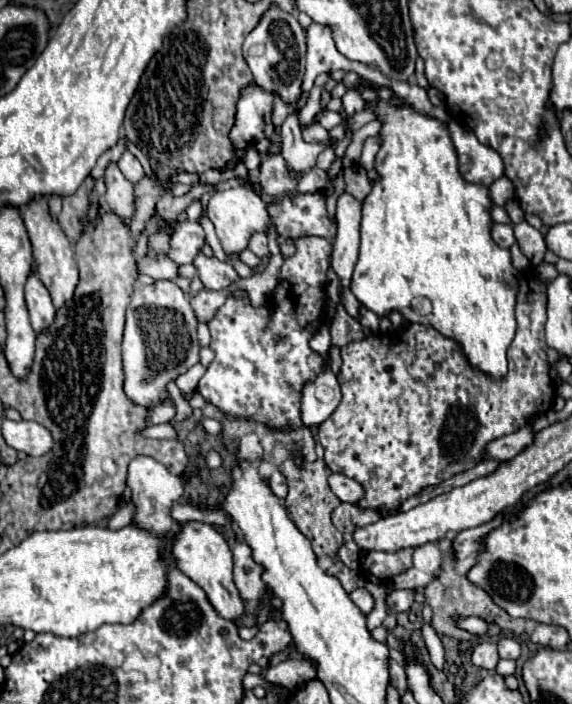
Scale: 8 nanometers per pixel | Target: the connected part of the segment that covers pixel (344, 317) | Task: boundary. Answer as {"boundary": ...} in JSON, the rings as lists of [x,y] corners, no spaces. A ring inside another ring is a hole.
{"boundary":[[[339,304],[337,306],[337,314],[335,314],[335,320],[331,324],[331,346],[345,346],[349,342],[353,342],[353,338],[365,338],[363,330],[361,330],[361,324],[357,320],[353,320],[345,308]]]}

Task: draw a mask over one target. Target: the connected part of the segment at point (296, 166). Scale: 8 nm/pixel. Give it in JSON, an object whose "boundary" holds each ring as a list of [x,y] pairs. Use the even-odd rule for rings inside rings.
{"boundary":[[[293,110],[285,122],[281,124],[279,132],[283,132],[283,158],[287,160],[289,168],[303,176],[315,166],[319,152],[325,148],[323,144],[309,144],[301,136],[299,126],[299,110]]]}

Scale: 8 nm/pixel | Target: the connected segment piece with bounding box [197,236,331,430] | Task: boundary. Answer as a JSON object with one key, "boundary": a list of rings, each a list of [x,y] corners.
{"boundary":[[[301,236],[293,240],[295,254],[285,258],[283,266],[277,272],[277,286],[269,302],[261,308],[253,308],[249,298],[227,298],[227,302],[215,312],[207,322],[211,330],[211,344],[215,358],[207,366],[207,372],[197,384],[197,394],[207,402],[217,406],[227,416],[245,418],[261,422],[273,430],[297,430],[303,428],[301,422],[301,390],[305,384],[313,382],[321,372],[321,356],[311,350],[309,340],[325,324],[325,282],[331,258],[331,244],[319,236]]]}

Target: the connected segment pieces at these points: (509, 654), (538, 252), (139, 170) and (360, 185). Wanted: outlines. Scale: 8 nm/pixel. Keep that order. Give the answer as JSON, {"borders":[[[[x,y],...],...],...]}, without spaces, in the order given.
{"borders":[[[[501,638],[499,640],[499,656],[501,658],[513,658],[517,660],[521,654],[521,646],[515,638]]],[[[525,220],[521,224],[515,224],[513,230],[515,230],[515,238],[517,238],[521,252],[531,260],[531,264],[539,266],[545,258],[545,252],[547,252],[543,234],[539,230],[535,230],[531,224],[527,224]]],[[[129,150],[123,152],[123,156],[119,158],[117,166],[119,166],[119,170],[123,172],[123,176],[125,176],[129,182],[137,182],[137,180],[141,180],[141,178],[145,176],[143,166],[139,164],[139,160],[137,160]]],[[[353,164],[351,168],[347,168],[345,172],[345,184],[347,184],[347,192],[353,194],[359,202],[365,200],[365,196],[371,192],[371,180],[367,178],[365,170],[359,164]]]]}

